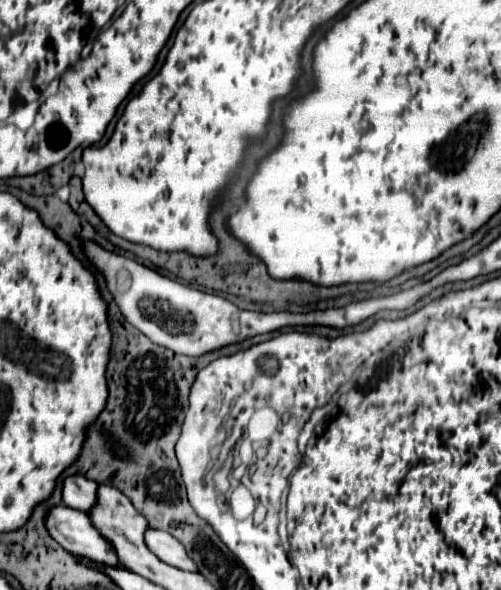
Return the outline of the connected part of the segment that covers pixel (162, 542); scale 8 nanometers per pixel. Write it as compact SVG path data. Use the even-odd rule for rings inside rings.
M148 529L146 531L146 545L154 549L154 555L162 559L164 563L184 569L184 571L198 571L198 565L188 557L186 549L182 543L178 543L176 537L172 537L168 531L156 531Z

